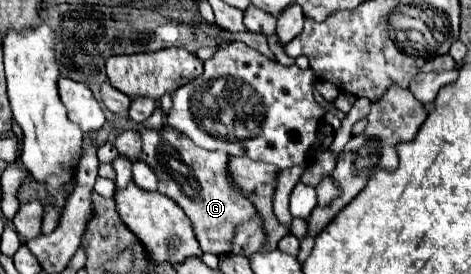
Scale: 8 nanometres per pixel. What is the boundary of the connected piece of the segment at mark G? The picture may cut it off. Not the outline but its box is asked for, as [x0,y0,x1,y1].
[137,124,257,256]

